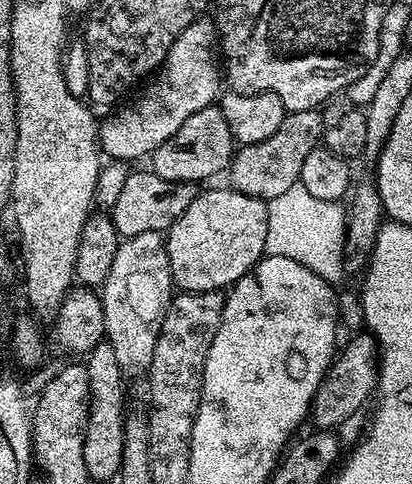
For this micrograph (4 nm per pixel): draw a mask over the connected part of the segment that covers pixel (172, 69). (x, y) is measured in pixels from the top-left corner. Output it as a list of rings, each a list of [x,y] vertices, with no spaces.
[[[196,19],[179,34],[153,80],[150,93],[140,97],[134,108],[119,107],[118,116],[110,116],[99,123],[98,142],[109,159],[135,162],[141,156],[149,157],[160,145],[168,142],[168,138],[172,138],[172,134],[176,134],[176,130],[180,130],[196,110],[211,107],[219,99],[220,64],[216,59],[213,19]]]

